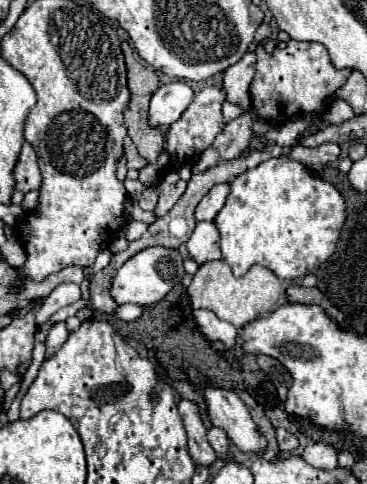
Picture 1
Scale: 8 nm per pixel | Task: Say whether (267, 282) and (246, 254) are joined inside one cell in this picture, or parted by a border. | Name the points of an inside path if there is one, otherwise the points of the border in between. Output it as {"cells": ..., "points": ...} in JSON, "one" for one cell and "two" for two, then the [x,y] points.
{"cells":"two","points":[[222,259],[230,265],[235,277],[244,276],[252,266],[260,265],[274,272],[280,280],[286,283]]}

